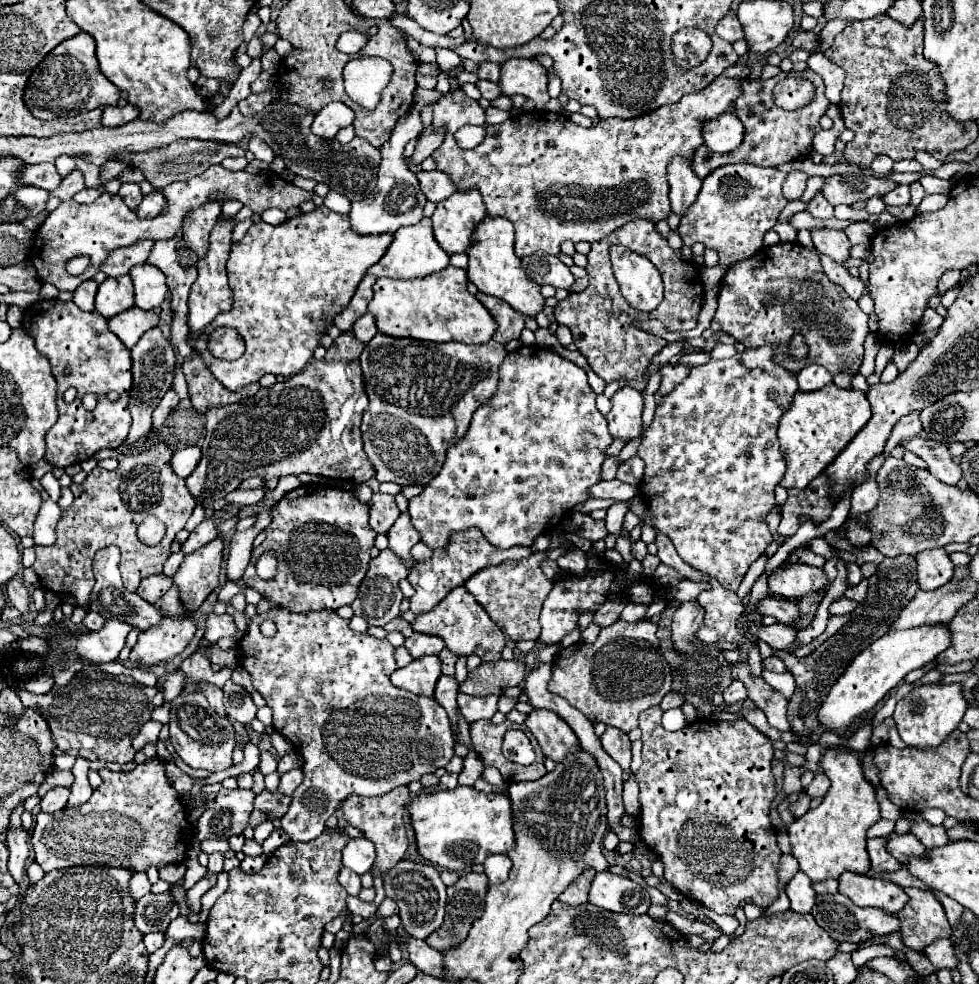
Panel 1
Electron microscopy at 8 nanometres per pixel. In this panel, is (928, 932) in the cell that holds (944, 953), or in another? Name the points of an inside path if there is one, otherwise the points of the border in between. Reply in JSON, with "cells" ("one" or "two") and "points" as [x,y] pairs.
{"cells":"two","points":[[924,953],[924,950],[927,947],[929,947],[931,943],[934,943],[937,939],[950,939]]}

